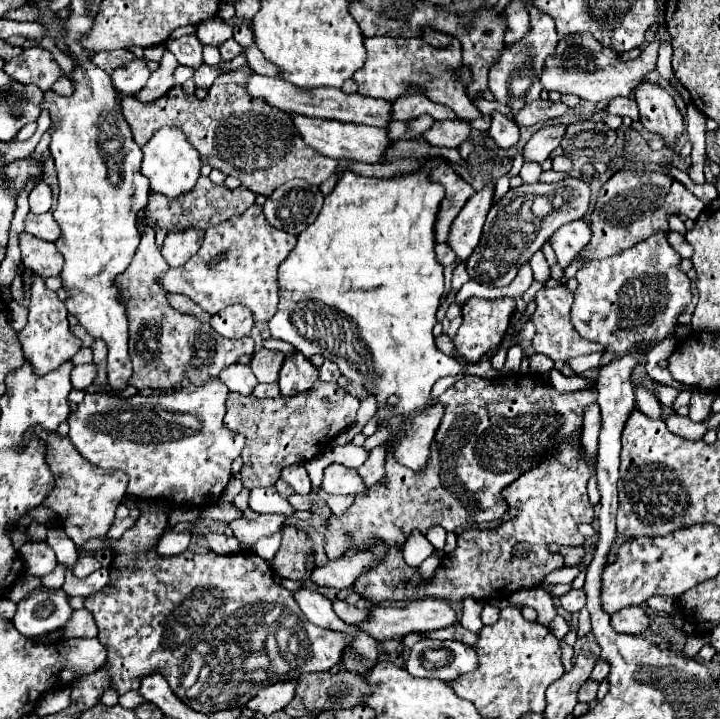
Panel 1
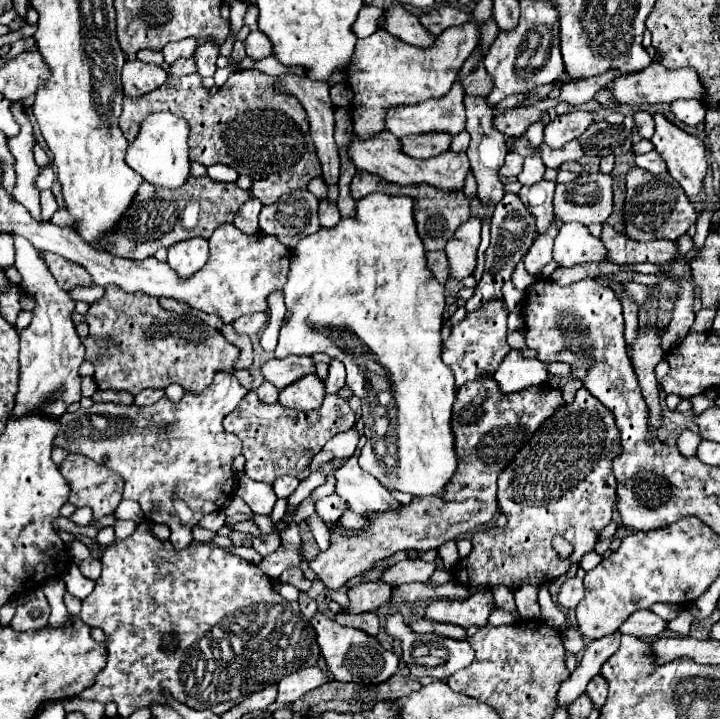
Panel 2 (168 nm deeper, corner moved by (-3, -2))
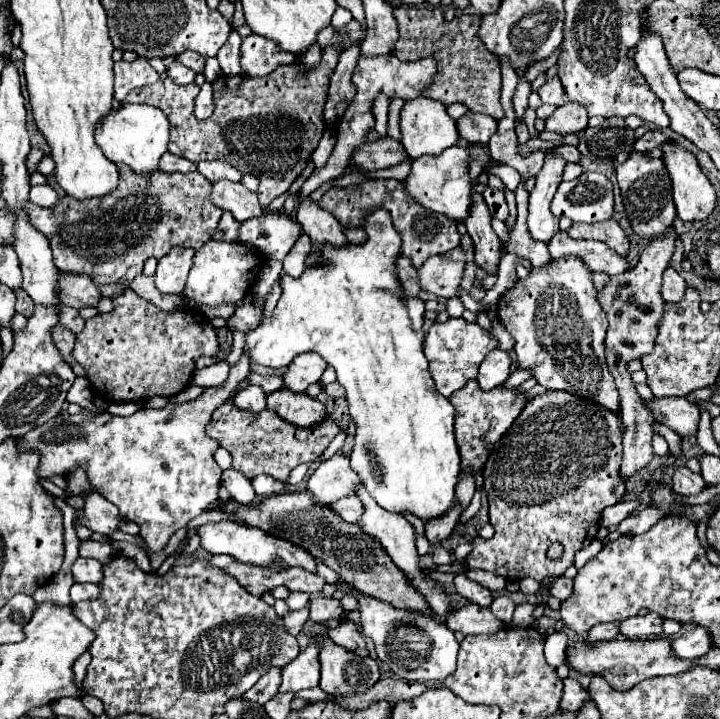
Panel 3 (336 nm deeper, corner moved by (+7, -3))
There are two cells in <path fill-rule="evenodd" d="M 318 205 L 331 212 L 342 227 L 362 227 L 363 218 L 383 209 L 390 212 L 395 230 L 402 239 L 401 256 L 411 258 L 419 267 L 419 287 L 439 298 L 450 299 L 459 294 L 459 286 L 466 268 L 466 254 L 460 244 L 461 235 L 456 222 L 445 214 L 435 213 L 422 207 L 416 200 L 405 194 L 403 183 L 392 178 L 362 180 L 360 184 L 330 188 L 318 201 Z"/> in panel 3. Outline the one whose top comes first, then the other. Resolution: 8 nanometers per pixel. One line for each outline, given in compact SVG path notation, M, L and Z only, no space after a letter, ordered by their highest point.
M392 178L362 180L360 184L346 187L330 188L318 201L318 205L331 212L342 227L362 227L363 218L383 209L390 212L395 230L402 239L401 256L411 258L414 266L422 266L430 256L442 254L453 250L460 244L461 235L456 229L456 222L451 221L445 214L435 213L422 207L416 200L405 194L403 183Z
M461 244L449 252L430 256L419 266L419 287L439 298L450 299L459 294L466 268L466 254Z

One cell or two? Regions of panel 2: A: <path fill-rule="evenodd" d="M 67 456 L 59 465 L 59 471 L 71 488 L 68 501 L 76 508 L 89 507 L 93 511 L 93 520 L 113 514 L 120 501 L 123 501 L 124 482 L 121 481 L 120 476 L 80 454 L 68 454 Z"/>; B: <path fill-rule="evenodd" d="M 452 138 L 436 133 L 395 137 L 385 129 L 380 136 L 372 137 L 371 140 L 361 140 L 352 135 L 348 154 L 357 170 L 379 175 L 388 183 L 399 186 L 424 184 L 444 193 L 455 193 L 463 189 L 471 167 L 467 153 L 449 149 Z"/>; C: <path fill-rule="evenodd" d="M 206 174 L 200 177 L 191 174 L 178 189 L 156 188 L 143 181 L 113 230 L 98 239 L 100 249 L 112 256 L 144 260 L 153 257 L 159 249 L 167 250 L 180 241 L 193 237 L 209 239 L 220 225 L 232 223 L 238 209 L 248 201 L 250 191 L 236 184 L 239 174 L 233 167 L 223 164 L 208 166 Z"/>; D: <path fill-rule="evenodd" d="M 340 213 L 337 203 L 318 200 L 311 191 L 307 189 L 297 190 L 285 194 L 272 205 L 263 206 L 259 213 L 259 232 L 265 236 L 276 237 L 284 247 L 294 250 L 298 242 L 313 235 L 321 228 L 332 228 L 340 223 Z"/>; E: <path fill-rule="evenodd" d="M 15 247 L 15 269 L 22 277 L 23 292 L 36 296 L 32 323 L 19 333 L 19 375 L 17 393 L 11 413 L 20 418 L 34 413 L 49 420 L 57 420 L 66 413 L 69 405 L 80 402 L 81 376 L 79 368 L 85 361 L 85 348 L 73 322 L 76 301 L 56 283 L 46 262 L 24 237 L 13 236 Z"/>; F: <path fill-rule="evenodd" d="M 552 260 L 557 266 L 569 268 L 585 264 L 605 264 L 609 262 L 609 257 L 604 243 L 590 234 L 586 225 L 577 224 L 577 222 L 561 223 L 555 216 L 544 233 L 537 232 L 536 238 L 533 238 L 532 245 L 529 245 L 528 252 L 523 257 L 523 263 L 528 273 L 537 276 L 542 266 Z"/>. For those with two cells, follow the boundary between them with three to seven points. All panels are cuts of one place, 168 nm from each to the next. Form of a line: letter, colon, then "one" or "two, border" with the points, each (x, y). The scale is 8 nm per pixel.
A: one
B: two, border (399, 137), (400, 150), (407, 156), (414, 158), (430, 158), (448, 148)
C: two, border (207, 173), (215, 180), (234, 182)
D: two, border (319, 200), (318, 221), (321, 227)
E: one
F: two, border (562, 223), (552, 243), (553, 259)

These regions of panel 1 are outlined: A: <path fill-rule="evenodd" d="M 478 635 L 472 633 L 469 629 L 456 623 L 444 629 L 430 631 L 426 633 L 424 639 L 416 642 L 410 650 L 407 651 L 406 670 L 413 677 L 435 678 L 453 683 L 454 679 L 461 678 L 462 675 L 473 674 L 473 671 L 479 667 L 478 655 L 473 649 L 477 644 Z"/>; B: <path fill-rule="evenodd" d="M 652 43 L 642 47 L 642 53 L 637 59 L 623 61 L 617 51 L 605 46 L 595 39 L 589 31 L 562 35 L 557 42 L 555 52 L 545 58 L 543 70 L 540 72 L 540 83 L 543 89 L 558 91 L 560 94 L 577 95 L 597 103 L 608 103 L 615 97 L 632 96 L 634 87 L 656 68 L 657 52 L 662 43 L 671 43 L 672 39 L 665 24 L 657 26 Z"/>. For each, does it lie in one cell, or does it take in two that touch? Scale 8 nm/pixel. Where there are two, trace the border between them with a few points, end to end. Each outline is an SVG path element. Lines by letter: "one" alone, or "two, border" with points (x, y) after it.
A: two, border (426, 636), (435, 639), (458, 640), (472, 647)
B: one

